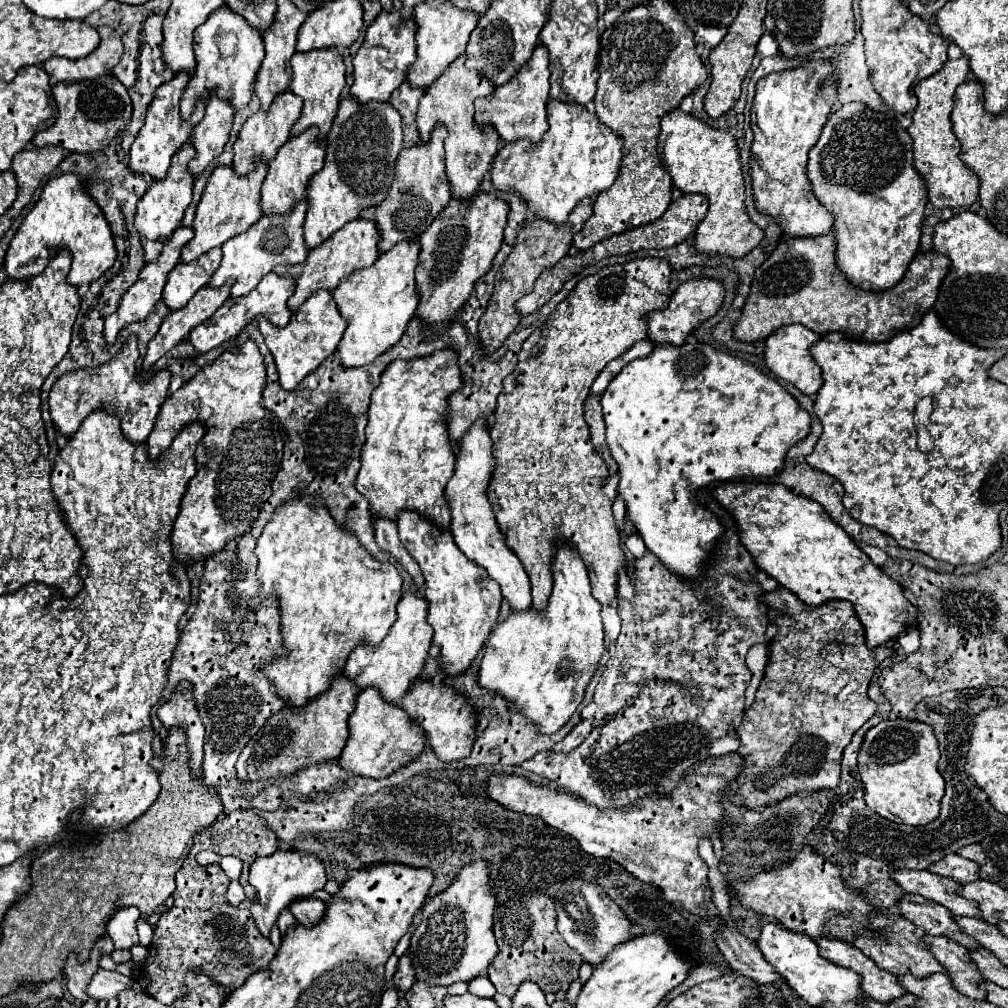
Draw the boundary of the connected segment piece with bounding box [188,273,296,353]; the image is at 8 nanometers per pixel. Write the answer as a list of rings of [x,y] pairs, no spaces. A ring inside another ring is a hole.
[[[268,273],[252,293],[238,297],[238,299],[236,297],[226,299],[224,305],[214,313],[214,317],[206,319],[202,325],[192,329],[188,339],[192,341],[192,345],[196,347],[198,353],[206,353],[206,351],[222,345],[224,341],[236,337],[258,315],[268,317],[276,327],[286,327],[290,321],[290,315],[292,315],[292,311],[288,309],[288,297],[290,297],[290,293],[294,293],[294,287],[296,287],[296,283],[292,277],[288,277],[288,275],[280,277],[276,273]]]

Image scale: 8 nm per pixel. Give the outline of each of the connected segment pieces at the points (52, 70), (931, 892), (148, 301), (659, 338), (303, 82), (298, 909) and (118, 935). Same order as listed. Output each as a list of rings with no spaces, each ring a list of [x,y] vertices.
[[[98,27],[100,33],[100,45],[82,59],[64,59],[64,57],[50,57],[44,63],[44,71],[50,75],[50,81],[60,83],[60,81],[86,81],[86,79],[96,79],[114,69],[122,57],[122,41],[120,35],[106,27]]]
[[[898,869],[890,875],[892,881],[896,881],[906,893],[916,893],[926,897],[928,901],[934,901],[938,905],[944,905],[954,915],[966,915],[966,917],[978,917],[978,909],[970,905],[964,897],[958,897],[956,889],[960,887],[956,881],[934,875],[930,871],[910,871],[910,869]]]
[[[178,227],[178,229],[172,233],[170,241],[162,247],[162,253],[160,253],[154,261],[150,261],[150,263],[144,265],[144,269],[142,269],[140,275],[138,275],[138,281],[122,295],[122,301],[120,301],[118,311],[112,313],[110,317],[106,317],[104,337],[106,337],[106,343],[108,343],[108,345],[112,345],[112,343],[116,341],[116,337],[118,337],[118,333],[120,333],[122,327],[126,327],[126,325],[130,325],[130,323],[134,323],[134,321],[142,321],[142,319],[146,319],[146,317],[150,315],[150,309],[154,309],[154,305],[156,305],[156,303],[160,301],[160,297],[162,297],[162,289],[164,289],[164,283],[166,283],[166,275],[176,267],[176,263],[180,261],[180,251],[182,251],[182,247],[184,247],[192,237],[194,237],[194,233],[192,233],[190,227]]]
[[[694,277],[686,283],[682,283],[674,295],[672,301],[666,309],[650,313],[648,315],[648,339],[654,345],[682,345],[686,337],[706,319],[718,313],[720,305],[724,301],[724,285],[716,279],[706,279],[706,277]]]
[[[332,47],[314,49],[314,51],[306,51],[306,53],[296,51],[290,59],[290,65],[292,65],[290,91],[304,99],[302,115],[296,121],[296,125],[292,127],[292,135],[300,135],[308,127],[316,125],[320,129],[320,139],[326,139],[326,135],[332,127],[332,121],[336,117],[336,111],[338,111],[340,93],[346,85],[346,67],[342,61],[342,53],[340,53],[340,49],[332,49]]]
[[[306,897],[306,899],[296,899],[292,901],[292,905],[288,907],[292,911],[292,915],[304,923],[304,925],[316,925],[322,915],[324,915],[324,903],[318,897]]]
[[[122,907],[114,913],[110,923],[106,925],[106,933],[112,937],[114,947],[130,949],[132,945],[138,945],[138,931],[136,931],[138,917],[140,911],[136,907]]]

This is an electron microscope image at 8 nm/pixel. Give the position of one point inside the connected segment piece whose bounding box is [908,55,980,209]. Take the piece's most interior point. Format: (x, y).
(950, 183)

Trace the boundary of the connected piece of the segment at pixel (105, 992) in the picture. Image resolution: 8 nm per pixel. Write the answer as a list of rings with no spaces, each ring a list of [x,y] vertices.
[[[98,969],[92,975],[92,981],[86,987],[86,993],[94,999],[112,999],[118,997],[120,991],[132,987],[132,979],[118,973],[118,971],[106,971],[106,969]]]

